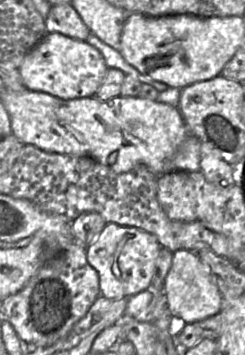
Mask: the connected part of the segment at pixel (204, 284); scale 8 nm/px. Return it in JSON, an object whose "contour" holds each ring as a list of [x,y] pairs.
{"contour":[[[179,249],[173,252],[172,264],[164,281],[163,294],[172,316],[188,324],[212,317],[223,307],[223,298],[217,285],[204,268],[196,252]]]}

